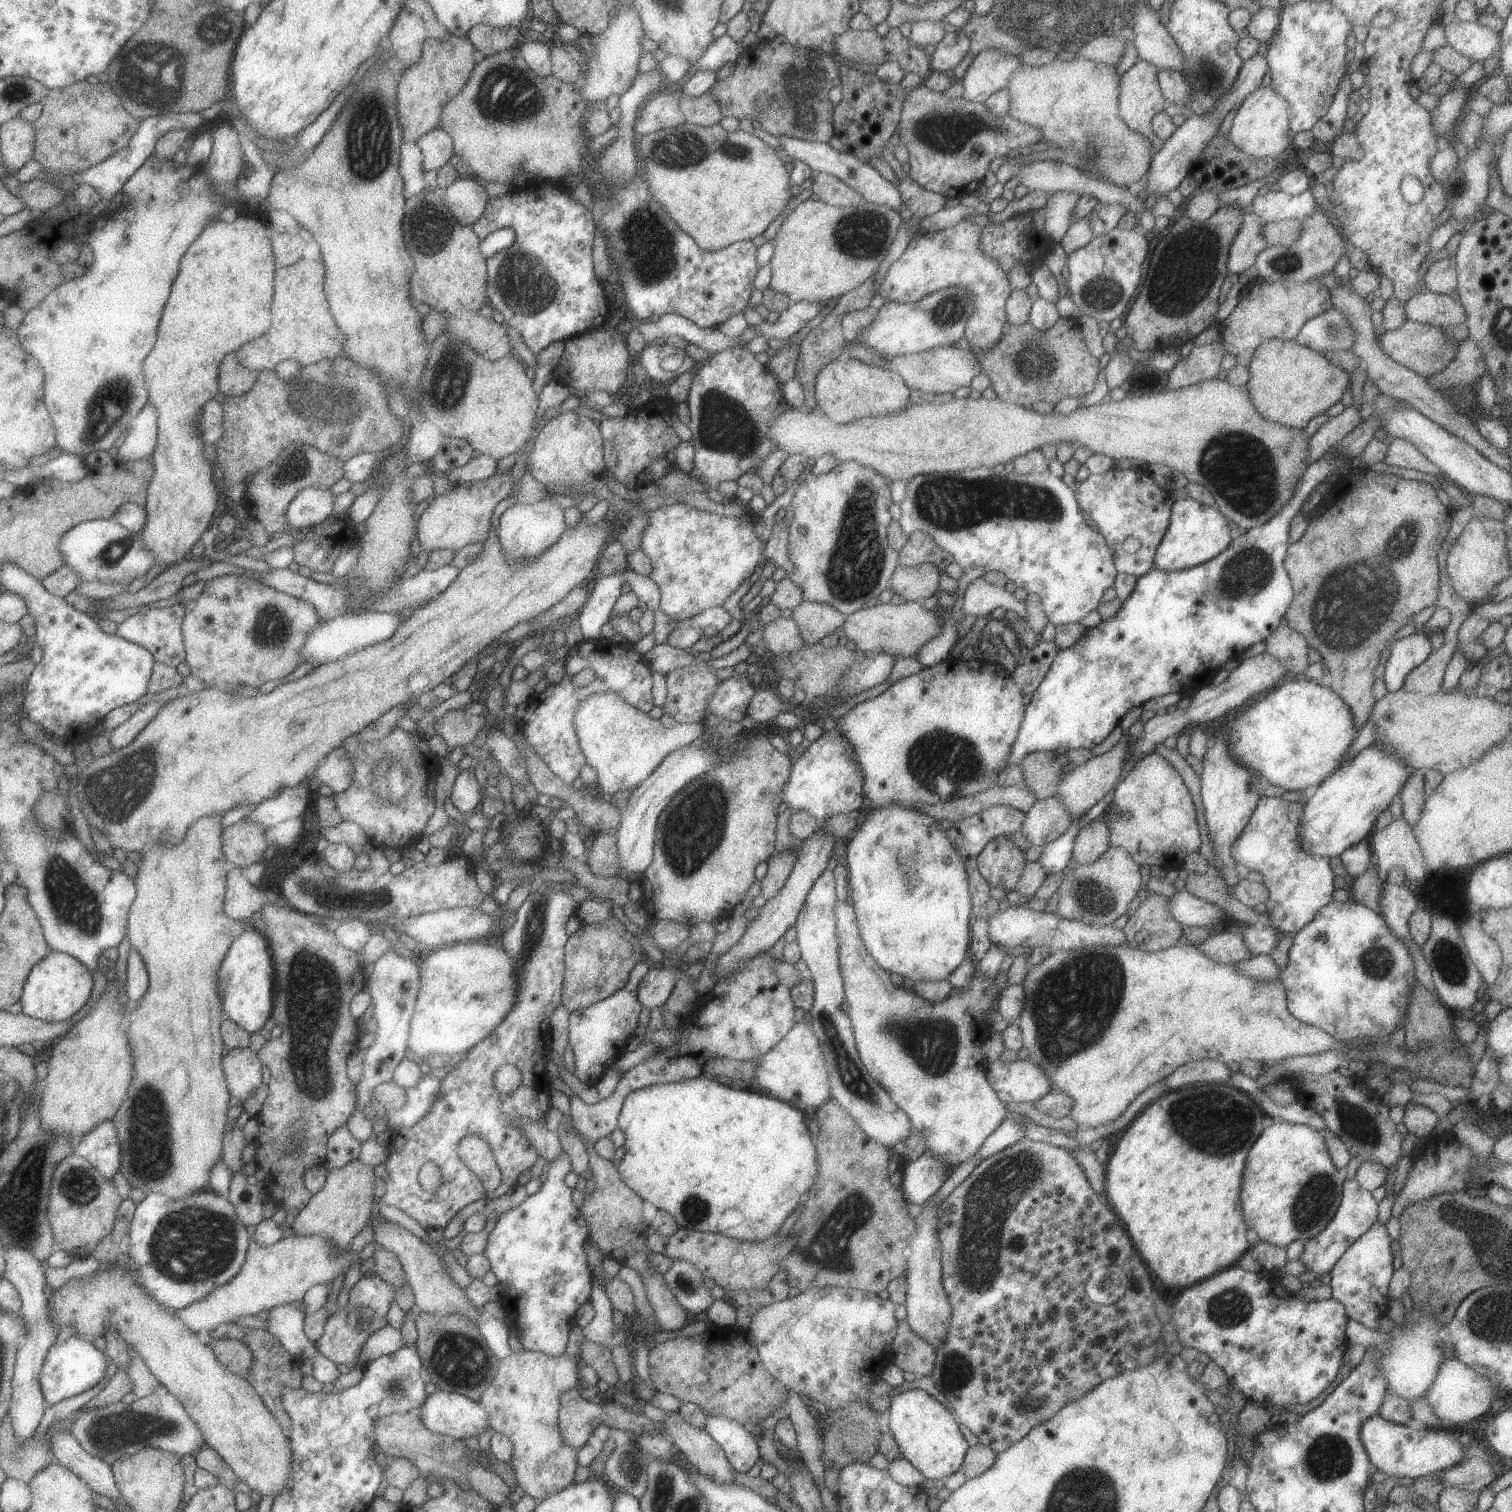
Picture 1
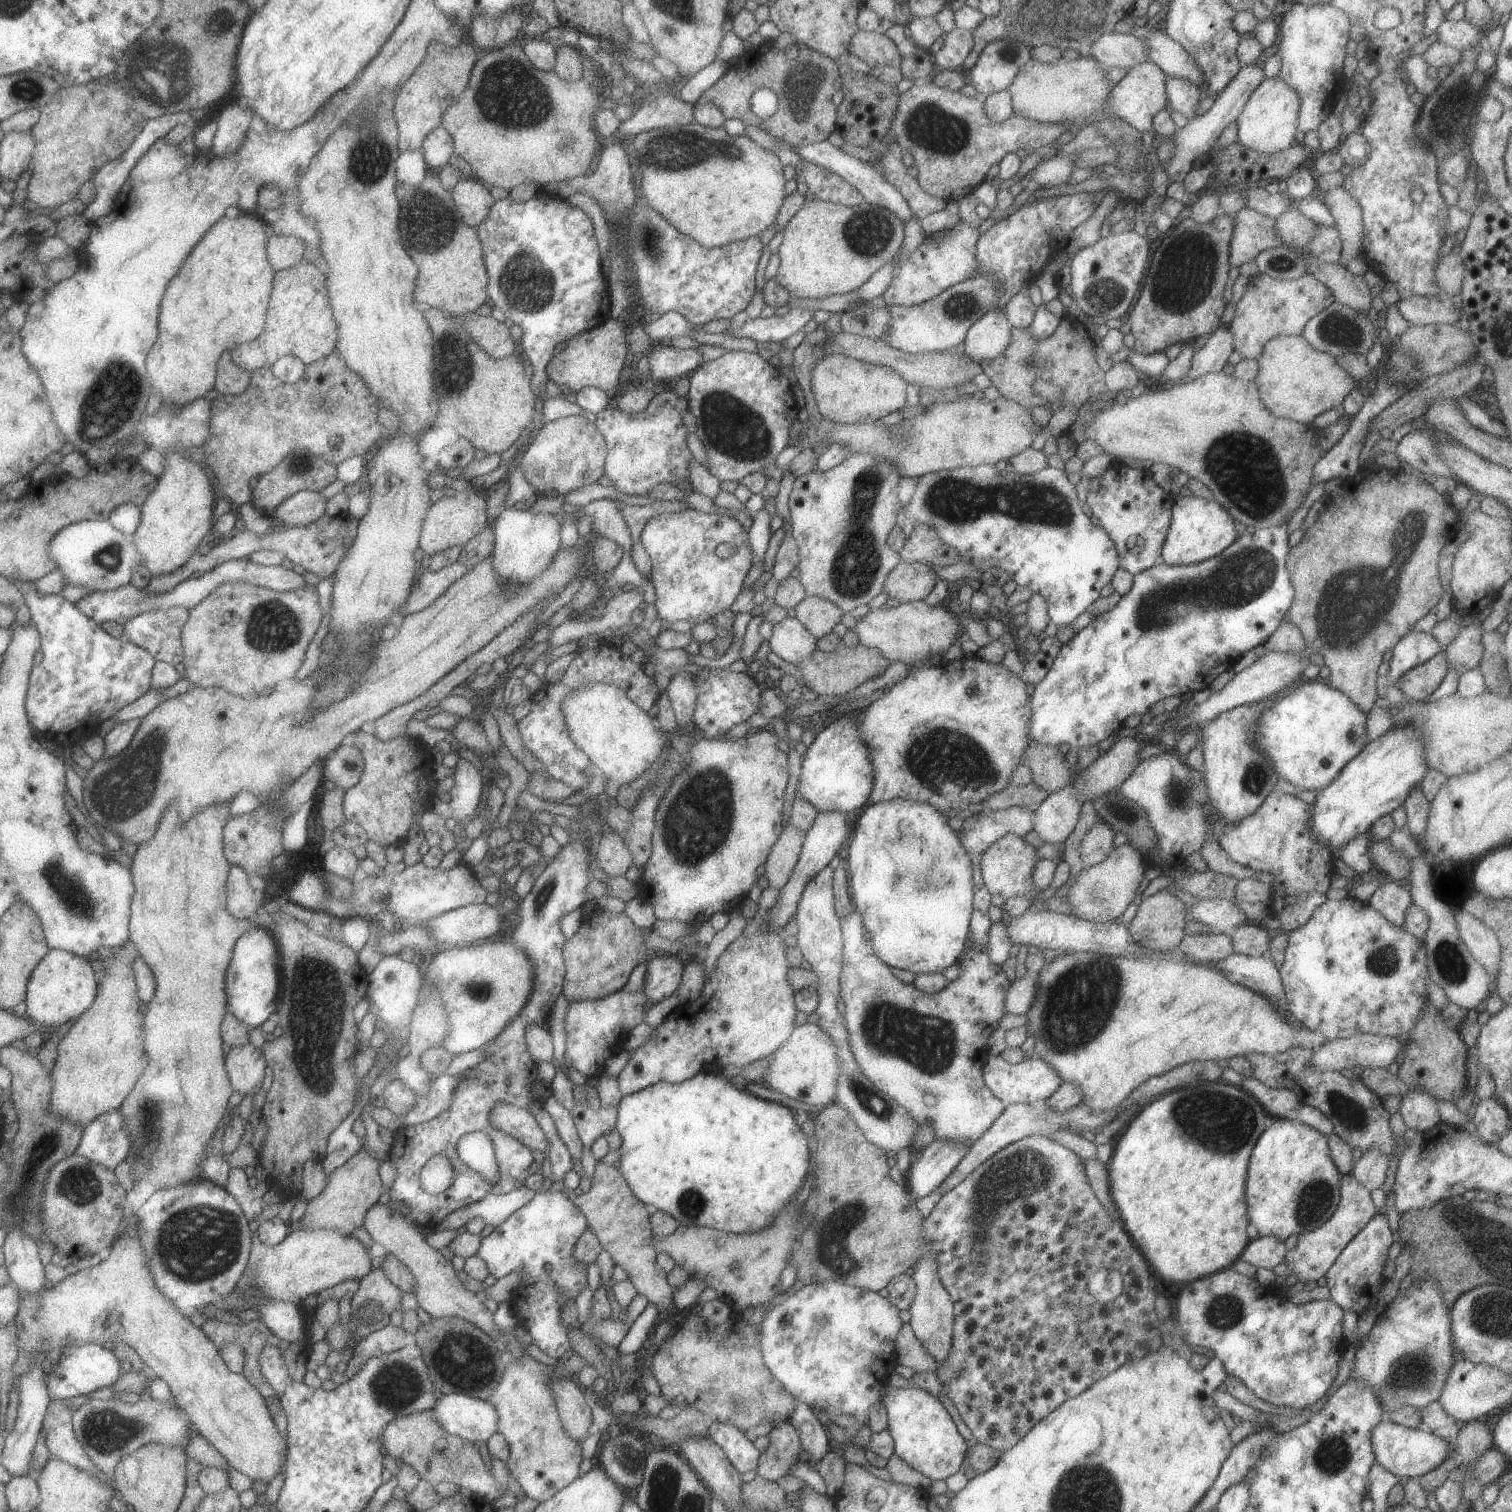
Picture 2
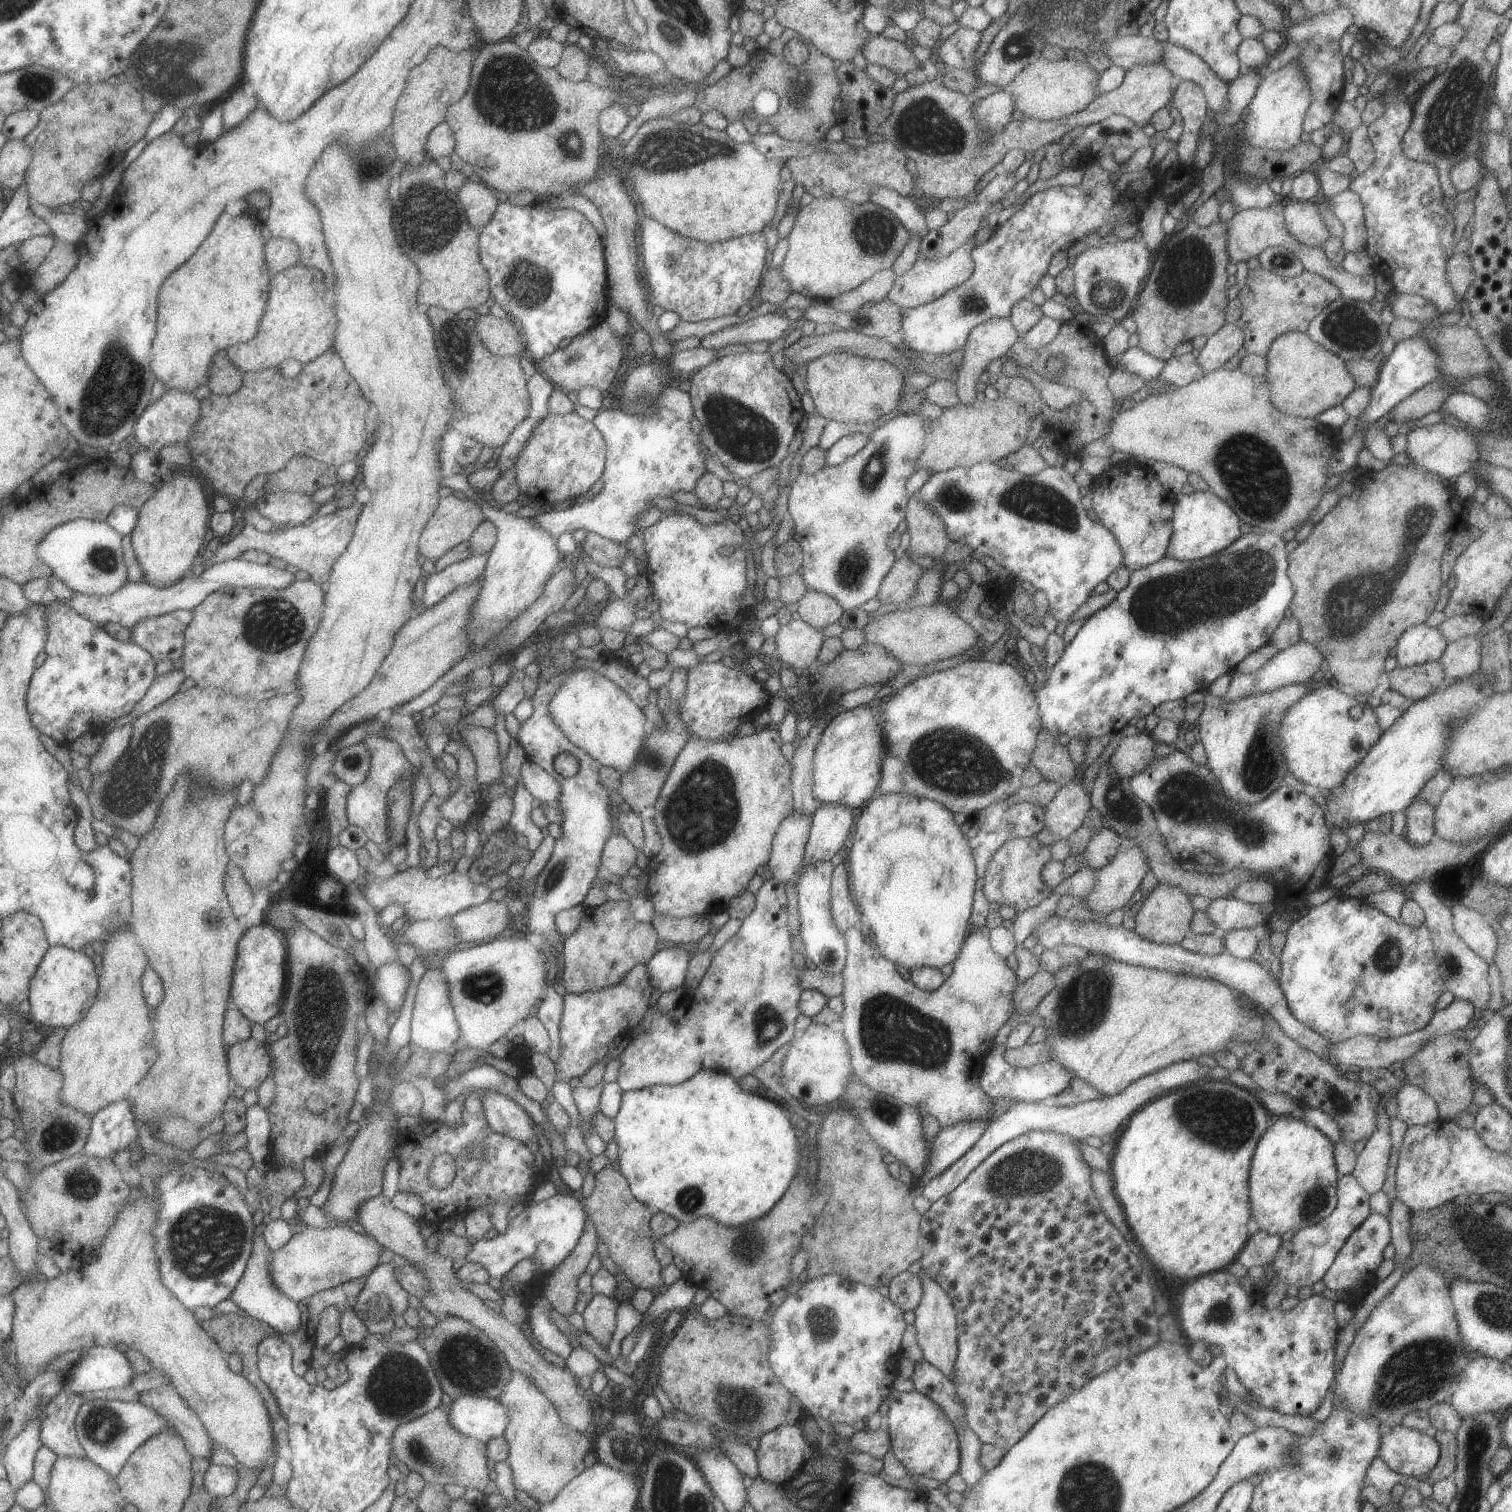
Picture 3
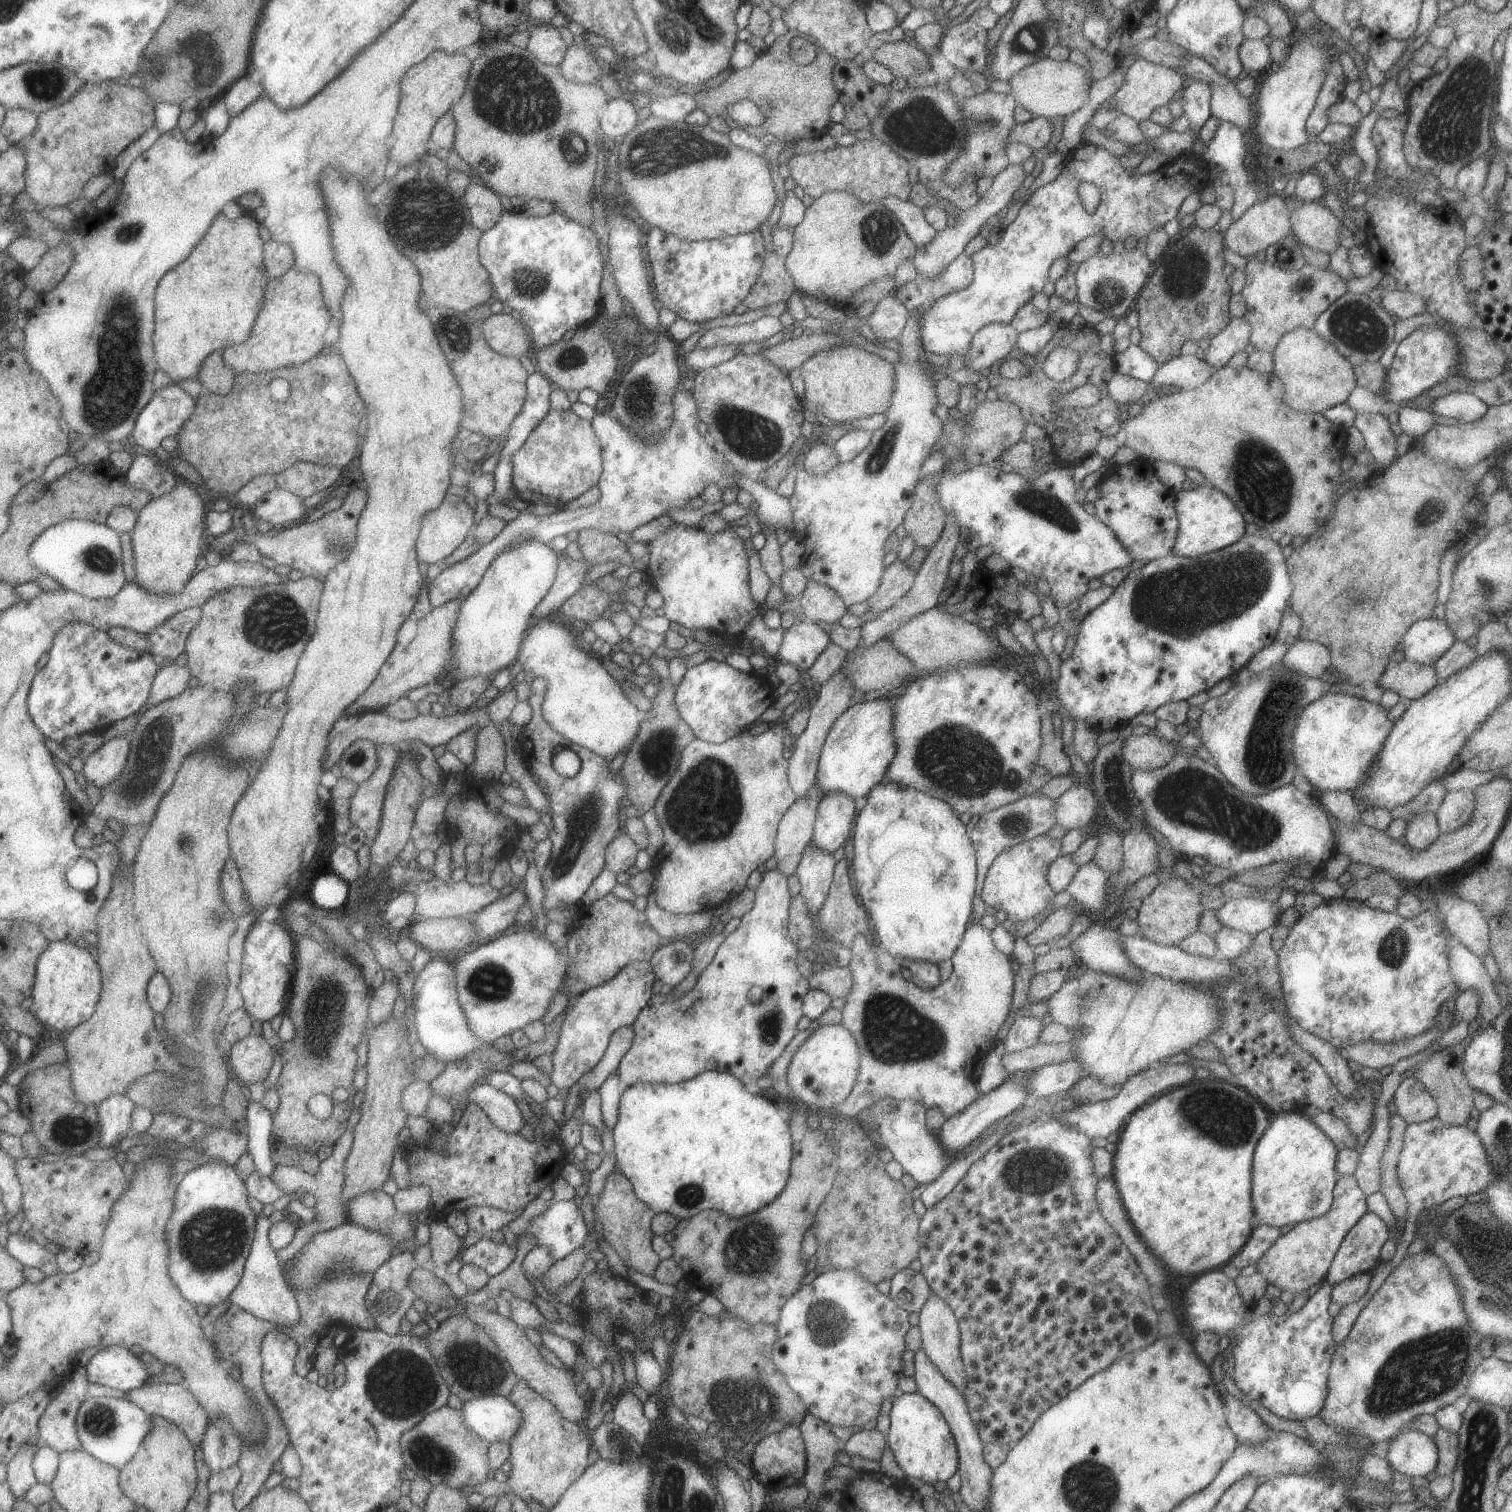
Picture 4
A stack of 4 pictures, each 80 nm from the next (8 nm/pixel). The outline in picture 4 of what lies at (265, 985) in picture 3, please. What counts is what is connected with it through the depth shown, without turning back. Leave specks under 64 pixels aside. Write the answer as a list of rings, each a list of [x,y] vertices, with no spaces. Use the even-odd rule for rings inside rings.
[[[284,922],[255,923],[248,928],[243,942],[243,955],[240,963],[240,983],[238,991],[241,993],[243,1008],[248,1012],[251,1020],[265,1022],[278,1015],[289,1000],[289,984],[292,972],[287,966],[293,966],[294,940],[289,936]]]

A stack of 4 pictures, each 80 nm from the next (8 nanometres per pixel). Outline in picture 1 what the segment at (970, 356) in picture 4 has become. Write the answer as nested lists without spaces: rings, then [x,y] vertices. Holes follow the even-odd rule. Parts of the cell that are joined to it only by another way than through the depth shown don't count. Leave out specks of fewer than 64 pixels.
[[[962,219],[949,229],[915,233],[901,256],[885,270],[877,290],[883,301],[912,304],[943,288],[965,288],[971,294],[973,304],[971,316],[967,318],[964,329],[971,355],[977,350],[991,350],[997,344],[1001,337],[1001,328],[1006,322],[1005,302],[1013,290],[999,262],[981,252],[981,230],[972,222]]]

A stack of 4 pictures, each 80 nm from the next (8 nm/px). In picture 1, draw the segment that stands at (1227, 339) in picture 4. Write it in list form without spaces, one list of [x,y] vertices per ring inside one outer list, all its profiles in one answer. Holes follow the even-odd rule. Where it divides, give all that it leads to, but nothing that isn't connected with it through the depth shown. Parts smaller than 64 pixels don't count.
[[[1221,340],[1204,346],[1193,346],[1187,356],[1180,358],[1169,370],[1166,389],[1187,388],[1216,378],[1220,370],[1219,363],[1225,353]]]

